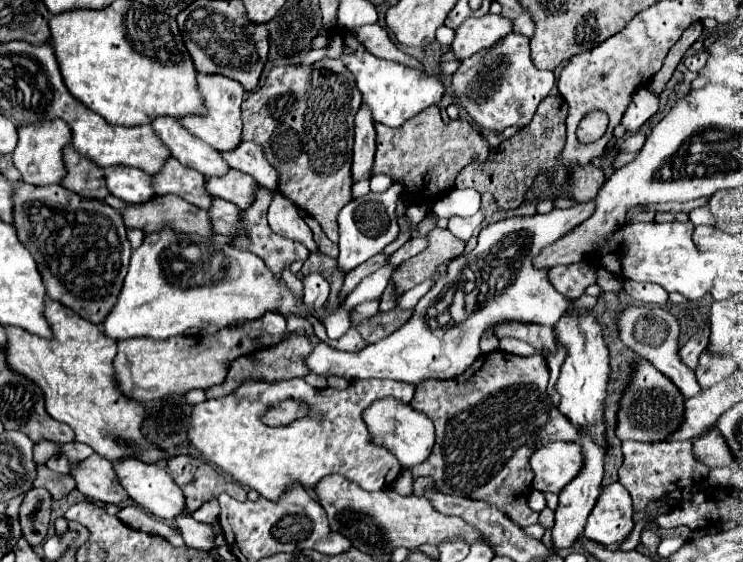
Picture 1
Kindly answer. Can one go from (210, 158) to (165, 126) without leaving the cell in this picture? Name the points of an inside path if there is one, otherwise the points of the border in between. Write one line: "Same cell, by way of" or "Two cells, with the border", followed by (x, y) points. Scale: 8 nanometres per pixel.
Same cell, by way of (189, 144), (168, 141)

